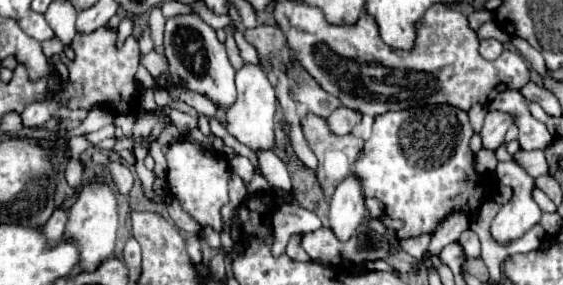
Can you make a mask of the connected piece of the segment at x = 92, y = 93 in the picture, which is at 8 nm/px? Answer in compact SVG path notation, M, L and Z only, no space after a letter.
M103 26L87 36L75 36L73 40L73 50L75 50L75 60L65 58L61 42L49 40L43 42L45 54L51 58L53 54L59 54L63 62L69 68L69 80L63 82L63 90L57 94L57 102L67 108L91 108L95 104L109 104L115 108L109 108L117 114L131 114L137 108L137 84L135 84L135 72L139 66L139 44L135 38L127 38L123 48L119 50L115 46L117 34L109 28Z

